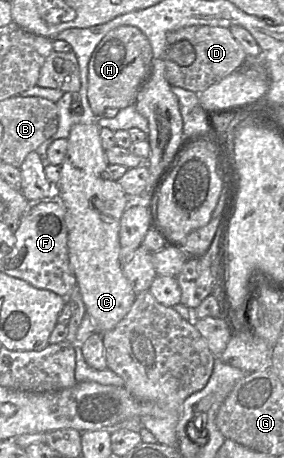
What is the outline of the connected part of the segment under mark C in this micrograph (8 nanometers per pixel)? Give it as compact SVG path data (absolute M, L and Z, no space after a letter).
M97 123L72 126L67 138L66 155L61 164L58 194L65 212L69 264L76 277L86 313L95 326L94 333L103 334L112 330L128 314L137 294L125 277L123 265L119 259L120 221L124 211L129 206L129 196L126 195L117 181L105 178L108 161L101 144L99 131L100 127Z

